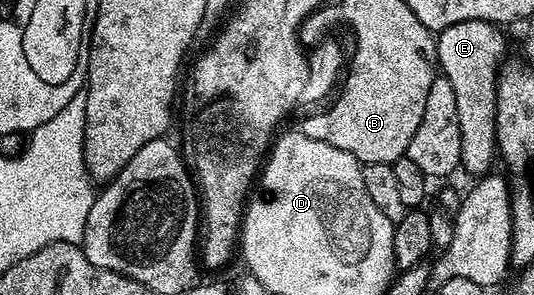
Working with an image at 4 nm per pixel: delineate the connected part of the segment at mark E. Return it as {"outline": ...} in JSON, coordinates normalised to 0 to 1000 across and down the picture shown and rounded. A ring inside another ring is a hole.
{"outline":[[[873,68],[820,112],[815,142],[815,197],[820,241],[848,292],[848,322],[856,346],[856,417],[863,424],[863,536],[865,580],[884,583],[884,600],[897,603],[921,580],[919,553],[931,542],[927,485],[927,403],[931,400],[931,285],[934,247],[944,227],[949,190],[949,136],[942,125],[944,98],[912,68]]]}

